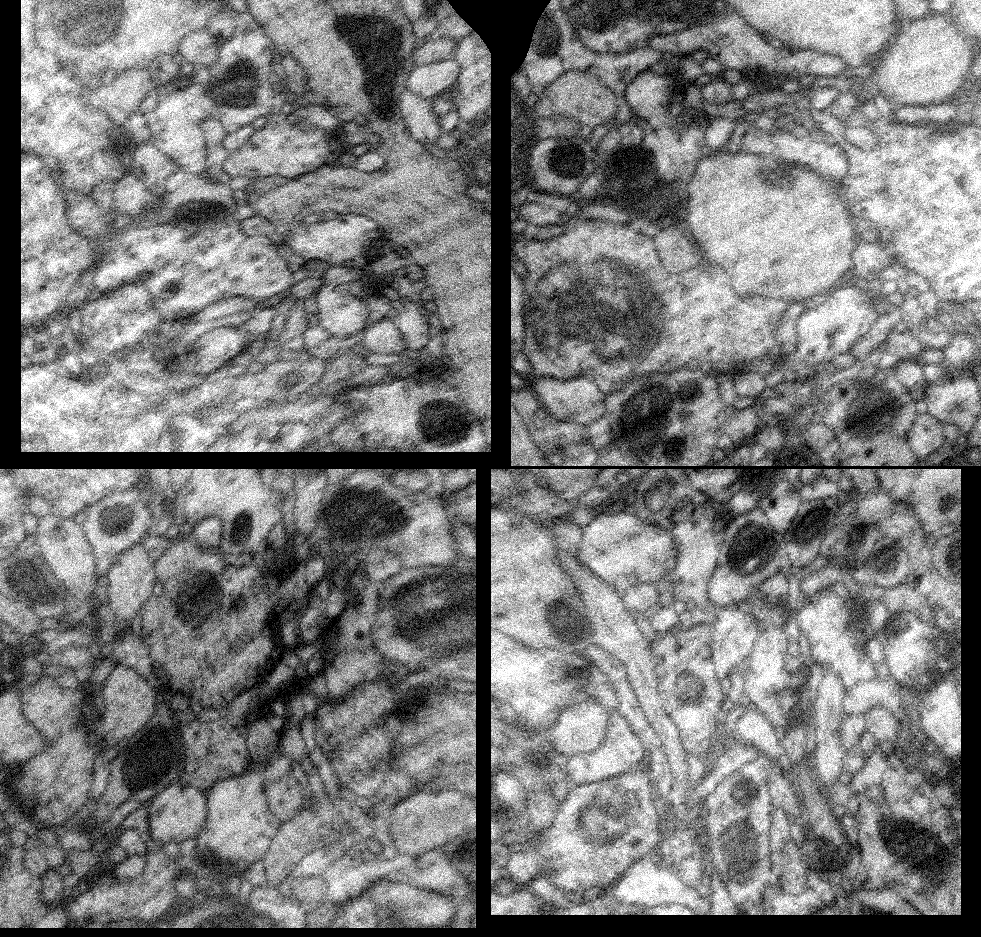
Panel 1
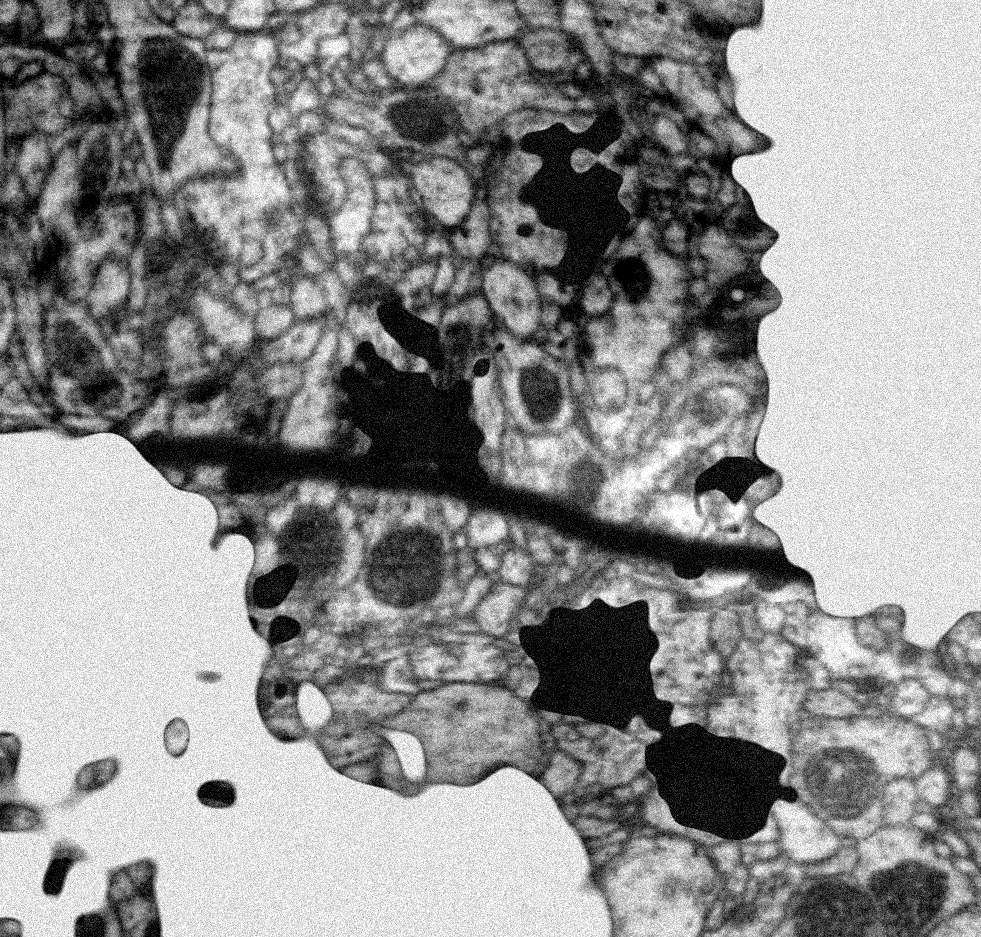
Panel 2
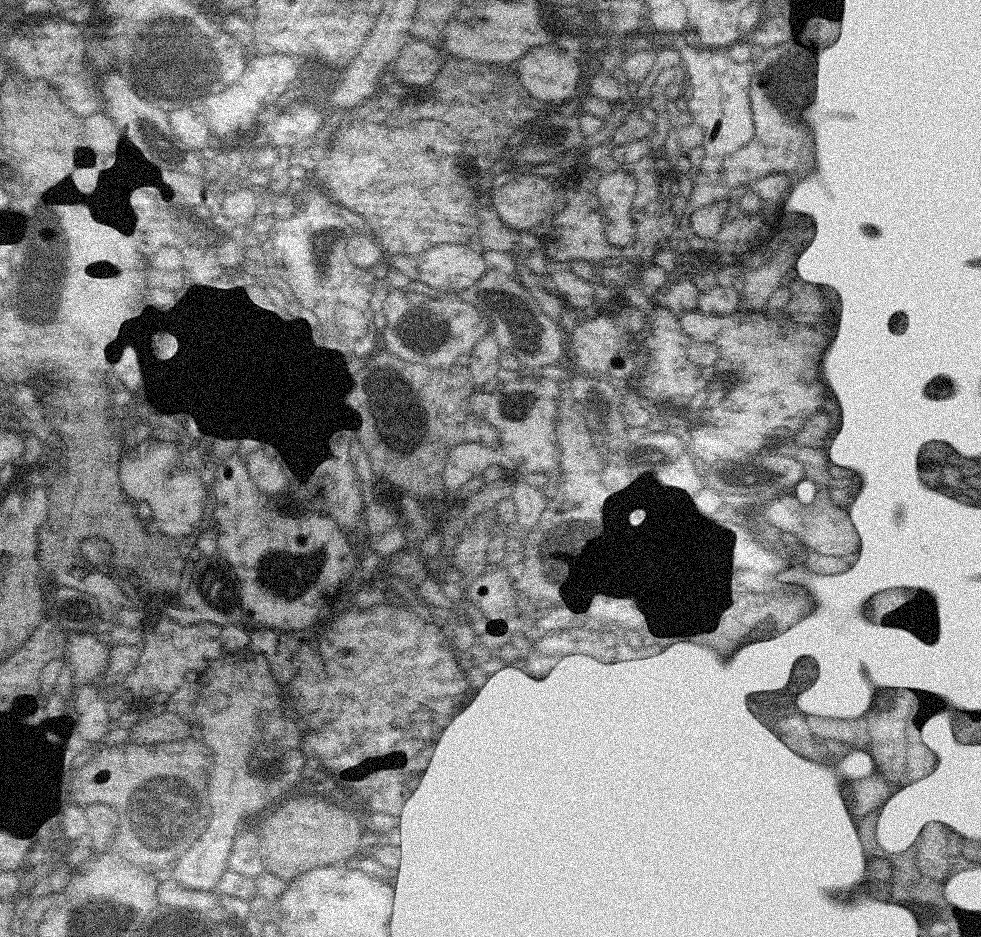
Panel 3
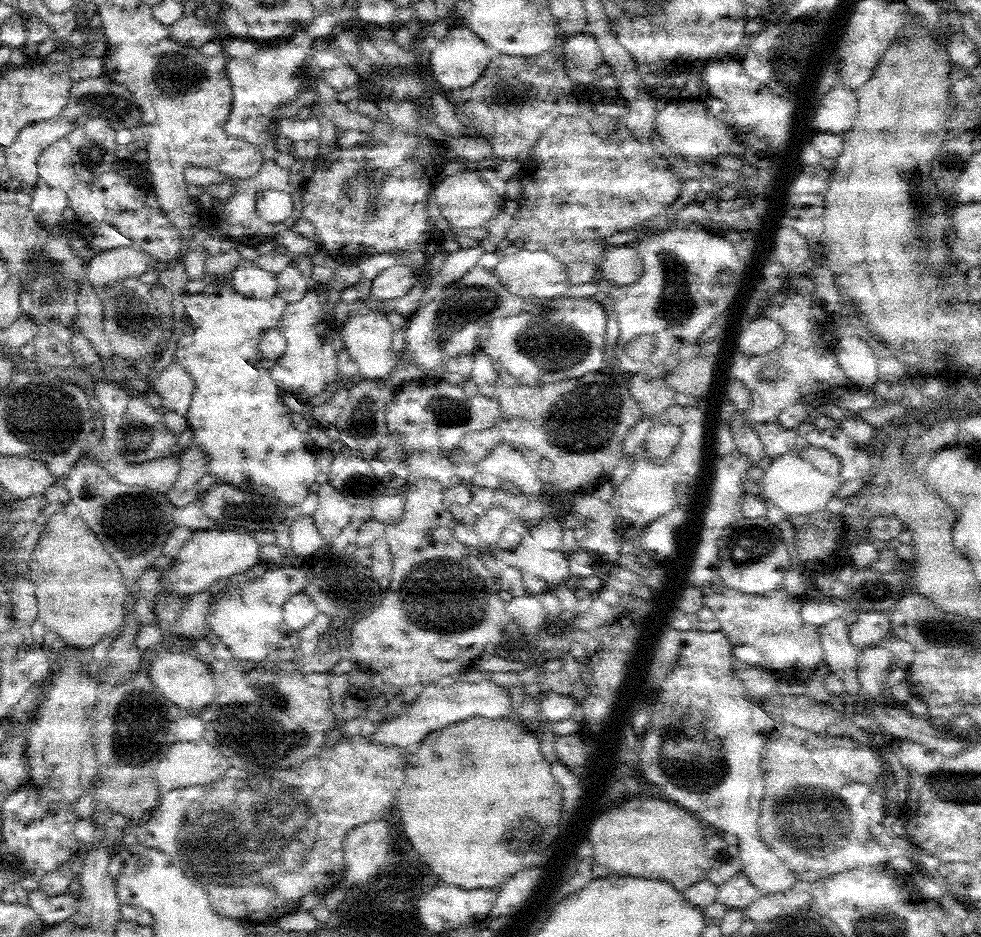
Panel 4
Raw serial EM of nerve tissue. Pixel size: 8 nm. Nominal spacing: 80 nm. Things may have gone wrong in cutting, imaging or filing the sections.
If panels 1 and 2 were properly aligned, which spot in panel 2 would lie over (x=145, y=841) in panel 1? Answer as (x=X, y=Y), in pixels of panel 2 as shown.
(x=368, y=58)

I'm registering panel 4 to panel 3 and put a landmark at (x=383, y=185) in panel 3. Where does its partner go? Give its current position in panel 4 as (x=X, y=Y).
(x=609, y=195)

